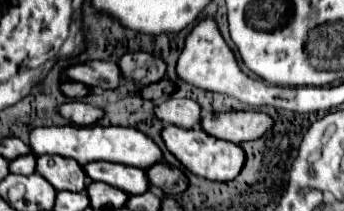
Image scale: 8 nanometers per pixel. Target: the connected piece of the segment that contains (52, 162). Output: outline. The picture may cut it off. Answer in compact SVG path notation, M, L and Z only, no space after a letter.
M39 155L37 173L43 175L57 191L83 191L85 173L83 167L67 157L59 155Z

